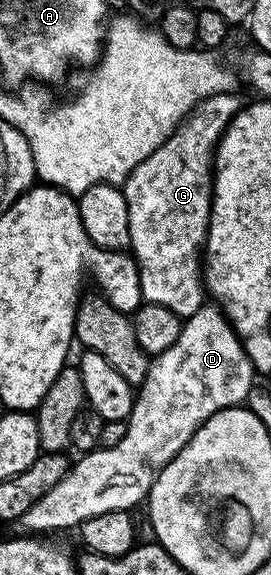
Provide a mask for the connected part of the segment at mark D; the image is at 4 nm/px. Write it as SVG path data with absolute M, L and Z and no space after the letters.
M213 304L201 306L199 312L195 312L190 318L184 319L179 340L175 340L175 344L171 344L171 348L167 348L167 352L156 355L156 357L150 361L147 376L141 381L141 385L136 391L133 399L133 410L130 412L125 422L125 435L123 436L123 440L119 440L119 444L115 444L114 446L101 446L98 449L82 453L80 457L78 457L81 459L79 459L78 462L76 459L76 461L70 465L67 476L63 476L63 480L59 480L59 484L55 484L55 488L51 488L51 492L47 492L35 504L31 504L31 508L19 520L19 526L25 529L22 531L45 532L41 530L69 530L72 526L74 529L80 527L82 522L91 520L91 516L103 516L103 512L119 512L120 510L132 511L134 509L133 506L139 505L140 502L142 505L142 503L148 499L149 489L151 489L153 482L159 476L159 472L189 443L193 433L197 431L207 419L211 416L215 416L215 412L226 410L232 406L240 406L248 399L249 393L255 388L253 378L255 379L255 371L251 360L247 356L247 352L243 348L241 337L233 331L233 325L229 323L229 319L226 318L224 312Z

